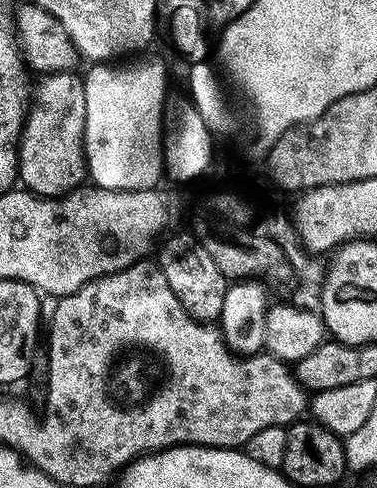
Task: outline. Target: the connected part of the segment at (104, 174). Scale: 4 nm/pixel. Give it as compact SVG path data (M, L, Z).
M147 57L144 61L135 61L132 65L119 65L123 63L95 63L90 66L87 78L81 81L81 101L88 105L87 118L81 124L81 148L85 154L85 169L90 179L96 186L115 189L148 189L151 186L158 186L159 173L164 172L163 150L161 148L161 122L163 119L163 106L167 93L167 69L155 57Z

